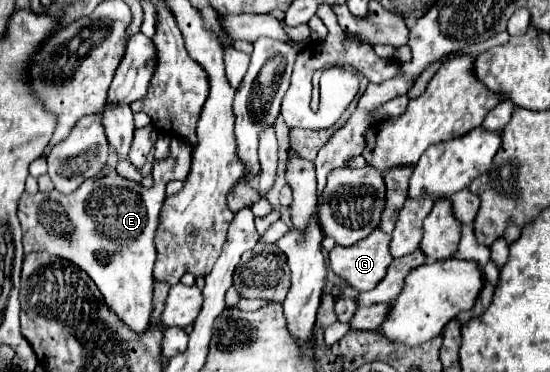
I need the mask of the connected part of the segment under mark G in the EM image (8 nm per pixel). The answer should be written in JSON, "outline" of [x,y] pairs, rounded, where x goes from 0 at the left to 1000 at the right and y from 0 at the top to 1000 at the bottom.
{"outline":[[[682,618],[667,645],[653,645],[653,656],[635,664],[609,659],[598,677],[598,715],[624,747],[624,758],[638,763],[653,785],[675,780],[689,753],[696,753],[715,704],[707,656],[711,629]]]}

